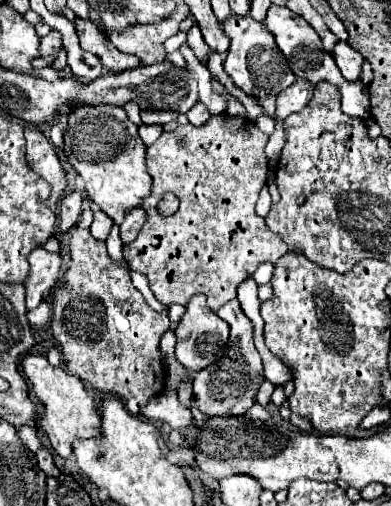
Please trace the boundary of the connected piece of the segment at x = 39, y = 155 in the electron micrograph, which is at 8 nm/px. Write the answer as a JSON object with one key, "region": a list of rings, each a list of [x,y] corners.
{"region":[[[26,126],[24,138],[26,138],[26,150],[28,150],[26,154],[28,166],[52,186],[52,194],[46,200],[46,206],[56,210],[60,198],[64,196],[66,172],[54,152],[54,146],[48,142],[48,138],[40,130]]]}

